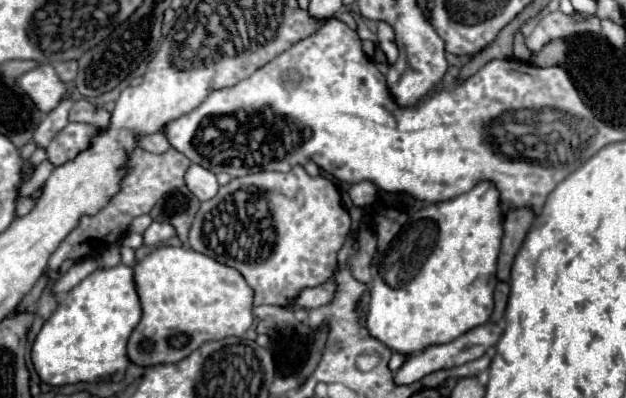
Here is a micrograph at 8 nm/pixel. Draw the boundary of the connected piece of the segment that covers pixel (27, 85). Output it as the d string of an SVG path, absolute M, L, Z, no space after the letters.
M47 63L17 77L17 83L43 113L51 113L59 105L59 101L65 97L65 91L67 91L57 71Z

